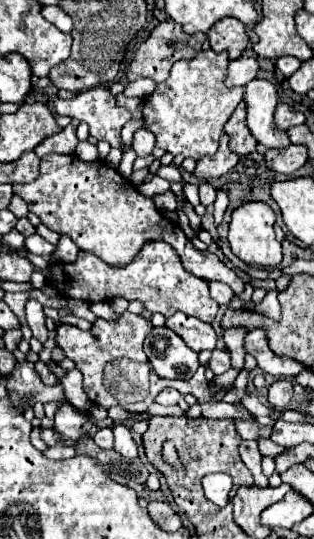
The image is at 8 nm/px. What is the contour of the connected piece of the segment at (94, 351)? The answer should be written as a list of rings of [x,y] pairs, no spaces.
[[[124,313],[118,317],[118,321],[106,321],[106,319],[96,319],[92,323],[92,327],[88,331],[82,331],[74,325],[58,325],[56,329],[56,343],[64,349],[66,357],[72,359],[76,363],[76,367],[82,371],[84,375],[84,391],[90,397],[92,403],[102,405],[102,407],[122,407],[126,411],[132,413],[142,413],[146,411],[152,403],[154,397],[166,389],[166,387],[174,387],[178,389],[182,395],[196,395],[198,401],[202,403],[202,417],[206,419],[244,419],[244,421],[256,421],[256,417],[244,407],[244,405],[236,405],[236,403],[210,403],[212,393],[208,391],[208,381],[204,377],[206,365],[200,365],[198,371],[190,377],[190,379],[162,379],[154,373],[152,365],[148,363],[144,351],[142,351],[142,343],[146,339],[146,335],[150,333],[152,323],[148,319],[144,319],[142,315],[132,315],[132,313]]]

